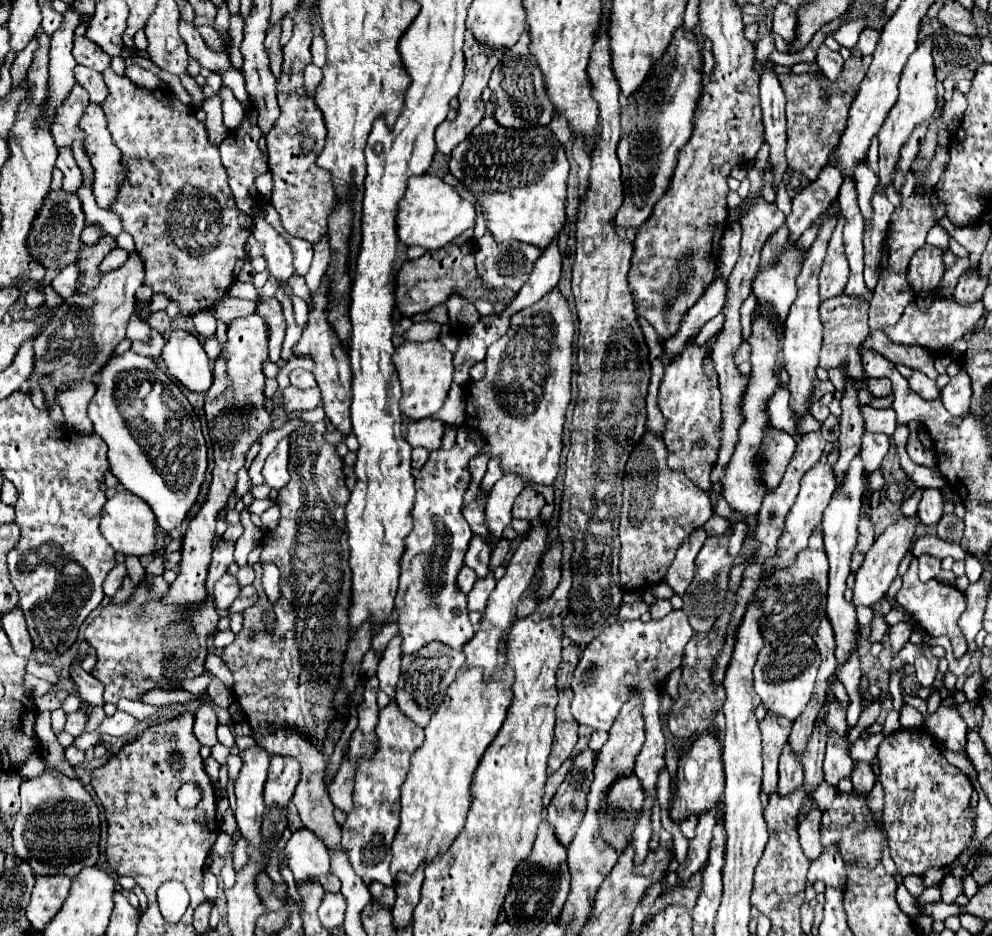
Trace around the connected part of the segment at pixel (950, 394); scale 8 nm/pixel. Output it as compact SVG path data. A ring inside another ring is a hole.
M963 369L941 389L941 401L955 417L963 417L963 413L967 413L971 407L971 381Z

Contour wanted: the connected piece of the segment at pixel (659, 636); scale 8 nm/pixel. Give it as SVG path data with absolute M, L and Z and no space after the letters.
M671 611L667 613L667 617L647 623L643 623L641 619L615 621L585 647L571 683L575 695L571 707L575 719L579 721L579 725L587 725L601 731L611 729L613 719L617 717L623 701L629 699L629 687L639 689L639 697L643 699L645 742L635 761L635 775L641 779L643 789L651 793L651 797L655 797L655 805L651 807L651 823L653 831L661 835L663 827L659 819L661 807L657 801L657 781L661 769L665 769L665 737L659 725L659 687L665 677L681 665L683 649L691 637L693 629L683 611Z

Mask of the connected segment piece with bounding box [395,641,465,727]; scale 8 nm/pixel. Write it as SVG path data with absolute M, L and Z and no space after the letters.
M437 641L419 649L419 653L405 655L401 661L401 677L399 677L397 693L395 693L399 709L407 713L407 717L411 717L415 725L427 727L433 715L433 709L437 709L443 703L445 691L449 683L455 679L457 671L463 667L463 663L465 663L465 655L461 651L447 649L443 643L437 643Z

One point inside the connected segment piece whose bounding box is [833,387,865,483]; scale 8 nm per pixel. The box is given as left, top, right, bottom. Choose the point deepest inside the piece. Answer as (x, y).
(852, 426)

